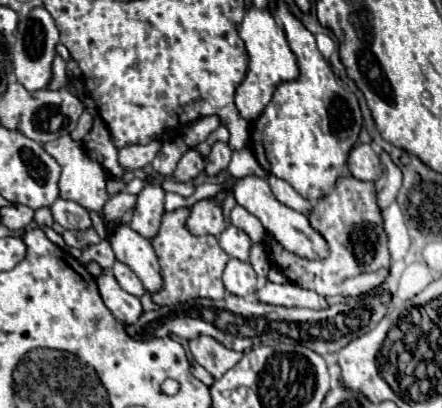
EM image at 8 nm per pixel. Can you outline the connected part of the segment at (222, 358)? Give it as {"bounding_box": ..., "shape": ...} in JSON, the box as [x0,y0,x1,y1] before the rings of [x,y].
{"bounding_box":[190,336,242,380],"shape":[[[206,336],[190,340],[190,352],[192,352],[194,360],[212,374],[214,380],[218,380],[242,356],[240,352],[228,350],[220,342],[216,342],[212,338],[206,338]]]}

